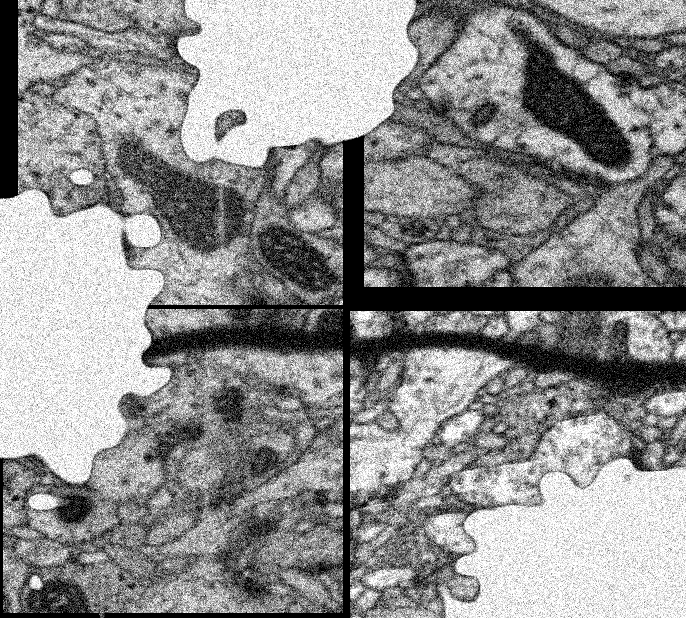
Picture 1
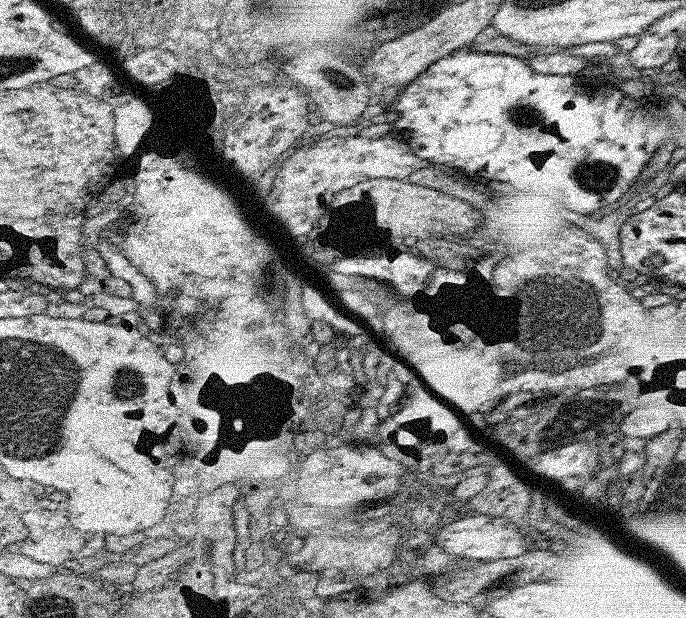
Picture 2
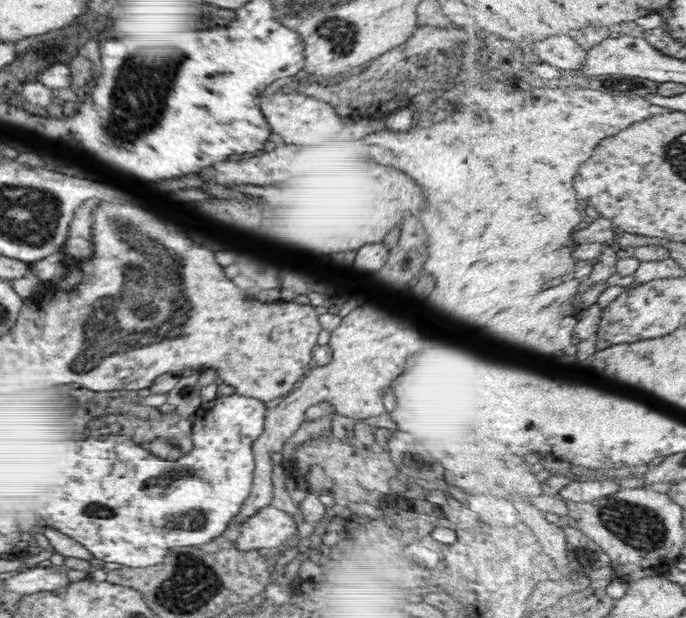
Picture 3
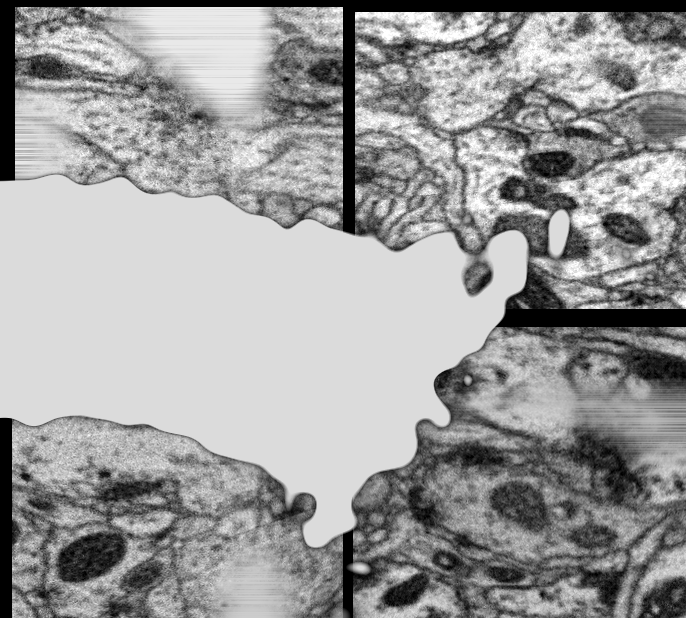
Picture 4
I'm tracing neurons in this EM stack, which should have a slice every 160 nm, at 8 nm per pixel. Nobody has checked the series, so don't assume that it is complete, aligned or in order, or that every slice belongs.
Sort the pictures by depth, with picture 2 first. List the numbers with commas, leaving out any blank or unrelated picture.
2, 1, 3, 4

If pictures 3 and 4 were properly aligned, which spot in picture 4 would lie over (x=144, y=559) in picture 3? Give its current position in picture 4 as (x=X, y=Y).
(x=562, y=274)

